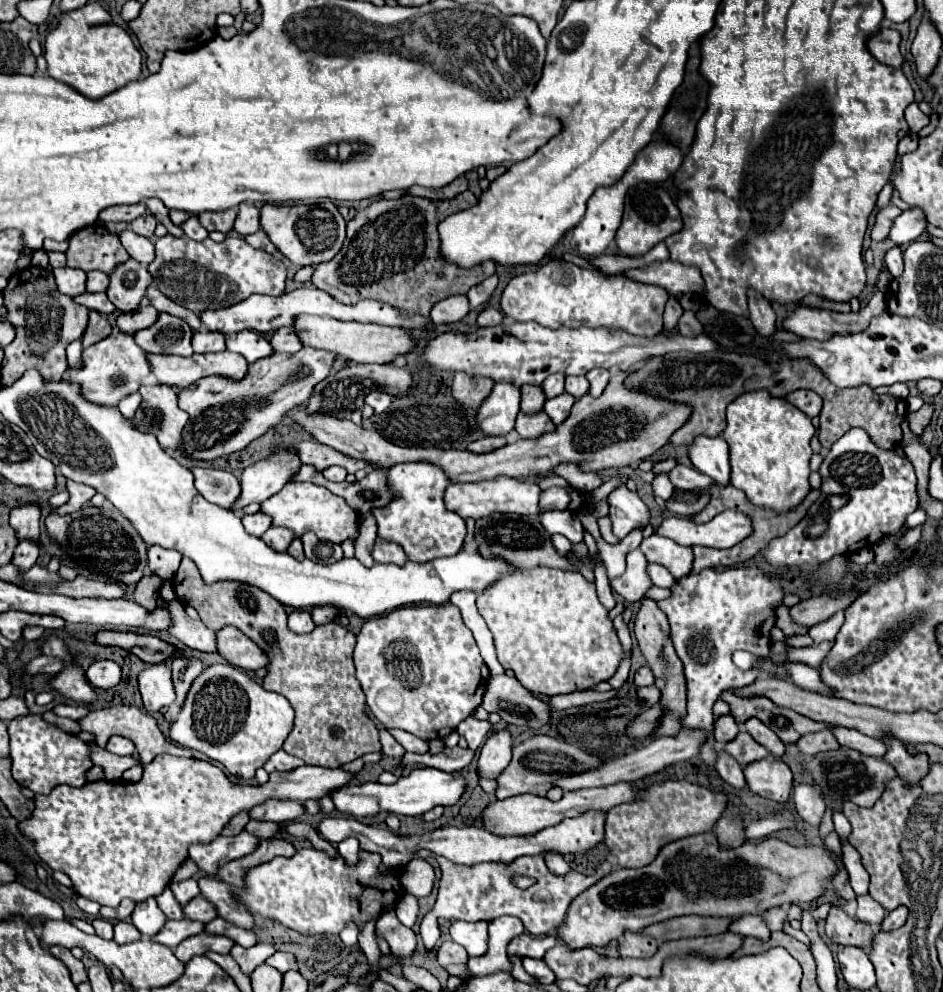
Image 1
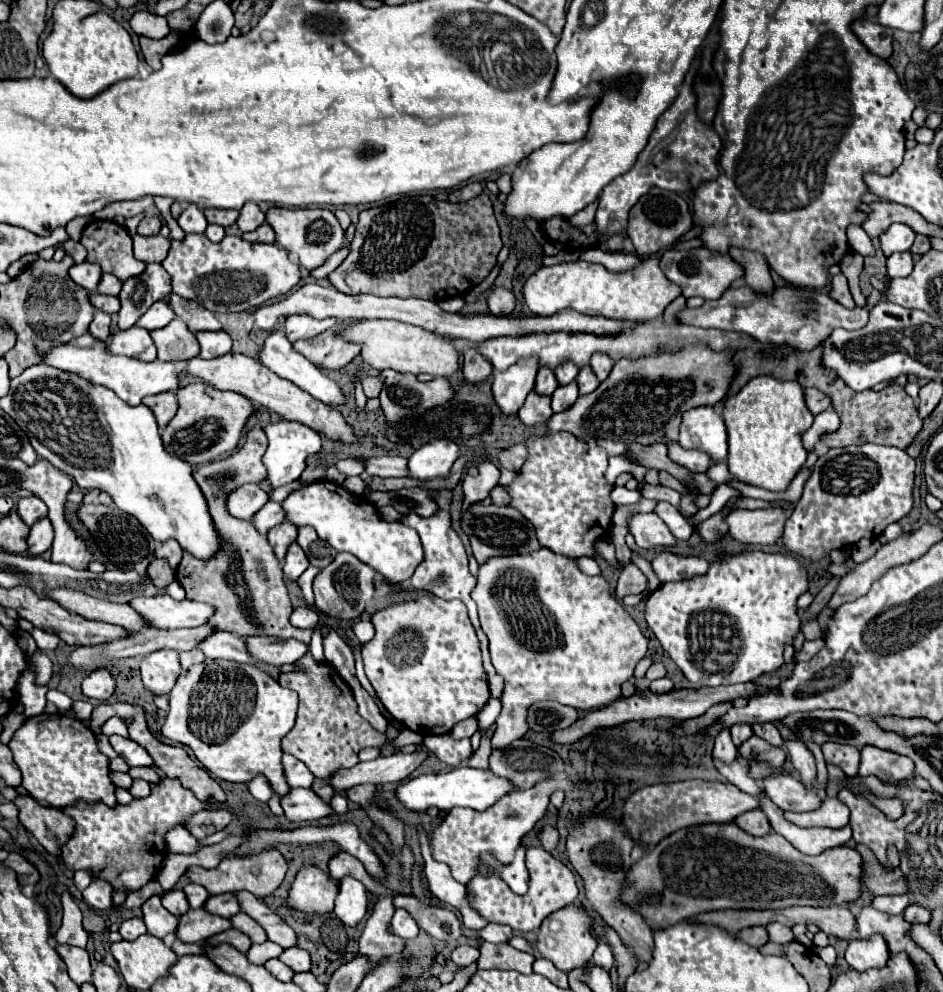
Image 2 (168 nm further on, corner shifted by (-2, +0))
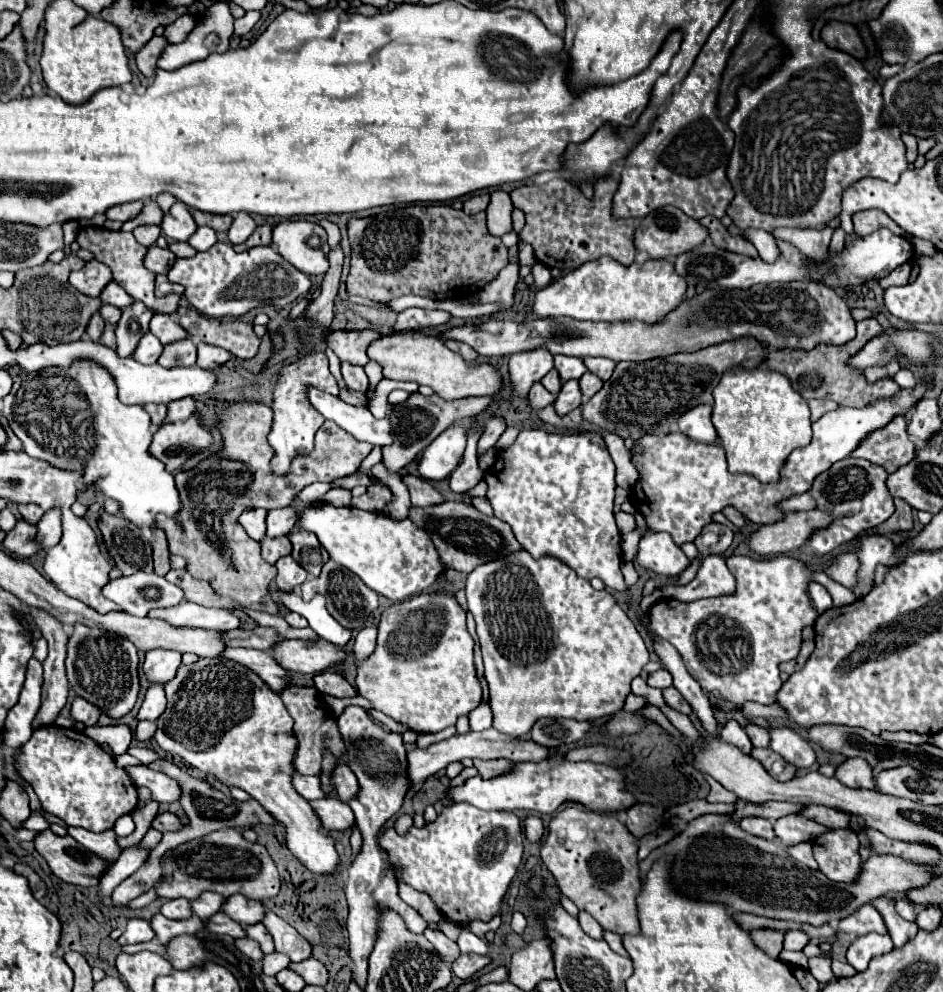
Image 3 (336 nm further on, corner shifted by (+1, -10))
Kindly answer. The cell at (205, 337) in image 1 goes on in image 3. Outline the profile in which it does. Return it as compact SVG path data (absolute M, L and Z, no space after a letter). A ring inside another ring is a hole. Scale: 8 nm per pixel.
M198 343L198 367L214 369L224 365L228 359L230 359L230 353L226 349L208 345L208 343Z

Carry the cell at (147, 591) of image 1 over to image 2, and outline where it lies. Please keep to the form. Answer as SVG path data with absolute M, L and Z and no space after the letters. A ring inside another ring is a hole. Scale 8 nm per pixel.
M153 559L147 569L147 575L153 579L153 583L157 583L157 587L167 587L175 579L175 571L165 559Z

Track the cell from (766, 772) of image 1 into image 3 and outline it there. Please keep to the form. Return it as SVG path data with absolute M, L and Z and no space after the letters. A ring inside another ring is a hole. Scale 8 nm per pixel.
M806 805L802 807L802 817L812 819L816 823L822 823L830 829L848 829L850 827L850 815L846 815L844 811L836 811L836 809L828 809L822 805Z

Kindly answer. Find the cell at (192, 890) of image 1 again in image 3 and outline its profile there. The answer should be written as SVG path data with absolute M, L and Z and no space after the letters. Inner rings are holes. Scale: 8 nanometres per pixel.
M206 891L206 893L202 893L198 899L190 901L190 905L192 905L192 913L194 913L196 917L202 917L202 921L206 921L208 917L212 917L212 915L220 909L222 903L224 903L222 895L218 895L218 893L210 893L210 891Z

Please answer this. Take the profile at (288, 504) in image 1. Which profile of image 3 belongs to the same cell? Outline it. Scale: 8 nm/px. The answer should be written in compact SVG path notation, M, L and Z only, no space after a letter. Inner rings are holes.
M328 503L310 505L300 513L298 525L302 531L312 531L330 559L356 573L372 591L390 601L404 601L428 589L442 563L428 533L416 527L410 519L392 521L386 515L362 511L356 507L332 507Z

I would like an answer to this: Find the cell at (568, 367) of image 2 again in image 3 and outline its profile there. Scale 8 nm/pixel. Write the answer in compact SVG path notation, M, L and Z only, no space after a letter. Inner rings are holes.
M554 355L554 365L560 373L560 381L566 383L570 379L580 379L586 373L586 365L578 357L566 357L566 355Z

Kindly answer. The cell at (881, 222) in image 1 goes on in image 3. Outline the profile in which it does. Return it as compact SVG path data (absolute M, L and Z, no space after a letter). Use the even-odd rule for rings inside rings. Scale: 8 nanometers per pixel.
M880 209L858 211L858 213L854 213L852 221L854 221L854 231L856 231L858 237L866 237L866 235L870 235L870 233L886 227L886 229L890 229L894 235L900 235L900 237L906 237L906 239L912 241L912 237L910 237L902 227L898 227L898 225L896 225L884 211L880 211Z

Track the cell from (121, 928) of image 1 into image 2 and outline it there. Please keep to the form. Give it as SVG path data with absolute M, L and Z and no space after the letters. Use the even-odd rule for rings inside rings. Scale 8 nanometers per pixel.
M133 917L133 919L127 919L127 921L123 921L123 923L121 923L119 933L123 935L123 939L125 939L125 941L133 941L133 939L137 939L139 935L147 933L147 927L145 927L143 919Z

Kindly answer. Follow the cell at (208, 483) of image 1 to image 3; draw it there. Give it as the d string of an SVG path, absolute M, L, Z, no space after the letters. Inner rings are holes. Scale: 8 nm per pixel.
M246 509L242 515L240 515L240 525L246 529L246 533L260 541L264 535L266 535L266 509Z

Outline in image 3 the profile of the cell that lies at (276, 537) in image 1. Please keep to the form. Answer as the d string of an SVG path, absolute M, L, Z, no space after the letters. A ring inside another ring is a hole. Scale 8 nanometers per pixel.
M264 537L262 539L262 557L274 565L280 557L284 555L290 555L292 551L292 543L288 537L276 537L276 539L270 539L270 537Z

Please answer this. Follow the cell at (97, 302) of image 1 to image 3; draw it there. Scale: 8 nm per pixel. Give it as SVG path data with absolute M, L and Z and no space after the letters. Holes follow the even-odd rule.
M102 305L102 307L100 307L100 315L102 315L104 321L116 325L118 319L120 319L120 315L122 315L122 311L120 311L118 307L114 307L114 305Z

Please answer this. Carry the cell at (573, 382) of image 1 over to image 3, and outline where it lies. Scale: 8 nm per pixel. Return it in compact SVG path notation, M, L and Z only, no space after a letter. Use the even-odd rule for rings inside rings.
M584 373L580 377L580 391L584 395L584 399L590 399L594 393L598 393L602 387L602 381L594 375L594 373Z

